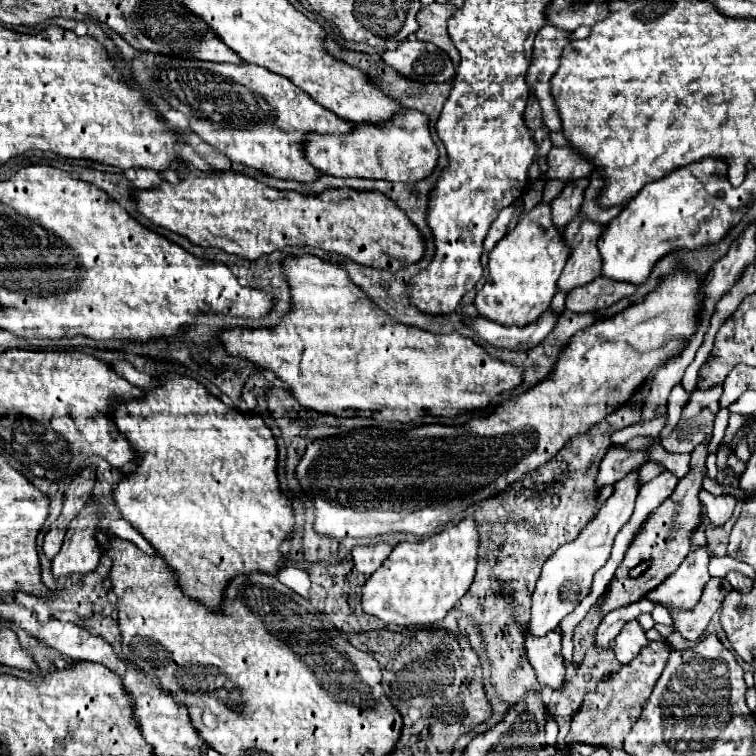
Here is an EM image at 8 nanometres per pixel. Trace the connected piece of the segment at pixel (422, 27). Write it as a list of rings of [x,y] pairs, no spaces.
[[[437,2],[421,8],[421,12],[417,14],[419,30],[415,36],[417,36],[417,40],[437,44],[451,56],[451,60],[455,64],[459,64],[459,60],[461,60],[459,52],[447,34],[447,20],[453,16],[453,10],[455,8],[451,4],[437,4]]]

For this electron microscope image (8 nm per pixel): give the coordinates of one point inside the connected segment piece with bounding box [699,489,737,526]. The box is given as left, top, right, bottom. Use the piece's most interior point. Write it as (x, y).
(719, 508)

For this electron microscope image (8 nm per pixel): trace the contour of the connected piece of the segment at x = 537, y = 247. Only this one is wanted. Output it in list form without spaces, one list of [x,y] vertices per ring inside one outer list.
[[[537,204],[491,250],[489,276],[475,298],[477,310],[481,312],[481,316],[497,324],[519,328],[531,324],[533,320],[537,320],[537,316],[541,316],[541,312],[549,308],[553,296],[557,294],[557,280],[569,254],[571,248],[565,244],[563,232],[557,232],[551,220],[551,206]]]

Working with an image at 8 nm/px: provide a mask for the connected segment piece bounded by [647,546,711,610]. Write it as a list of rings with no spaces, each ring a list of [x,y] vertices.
[[[695,546],[693,552],[689,552],[689,556],[681,562],[677,572],[673,572],[673,576],[667,576],[653,592],[649,592],[647,598],[669,610],[693,608],[711,578],[707,570],[709,558],[711,554],[707,546]]]

